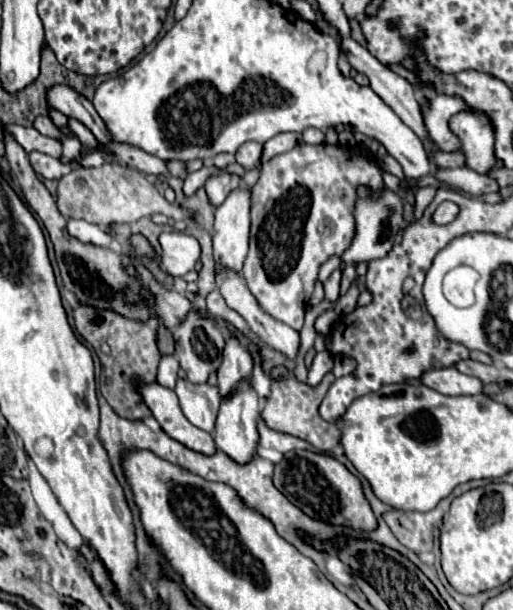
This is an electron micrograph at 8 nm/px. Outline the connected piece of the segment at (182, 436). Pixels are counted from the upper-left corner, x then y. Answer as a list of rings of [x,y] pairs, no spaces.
[[[151,383],[147,387],[141,387],[141,395],[153,417],[159,421],[159,425],[169,437],[203,455],[213,455],[217,451],[213,437],[207,431],[189,423],[189,419],[183,415],[173,389],[161,387],[159,383]]]

